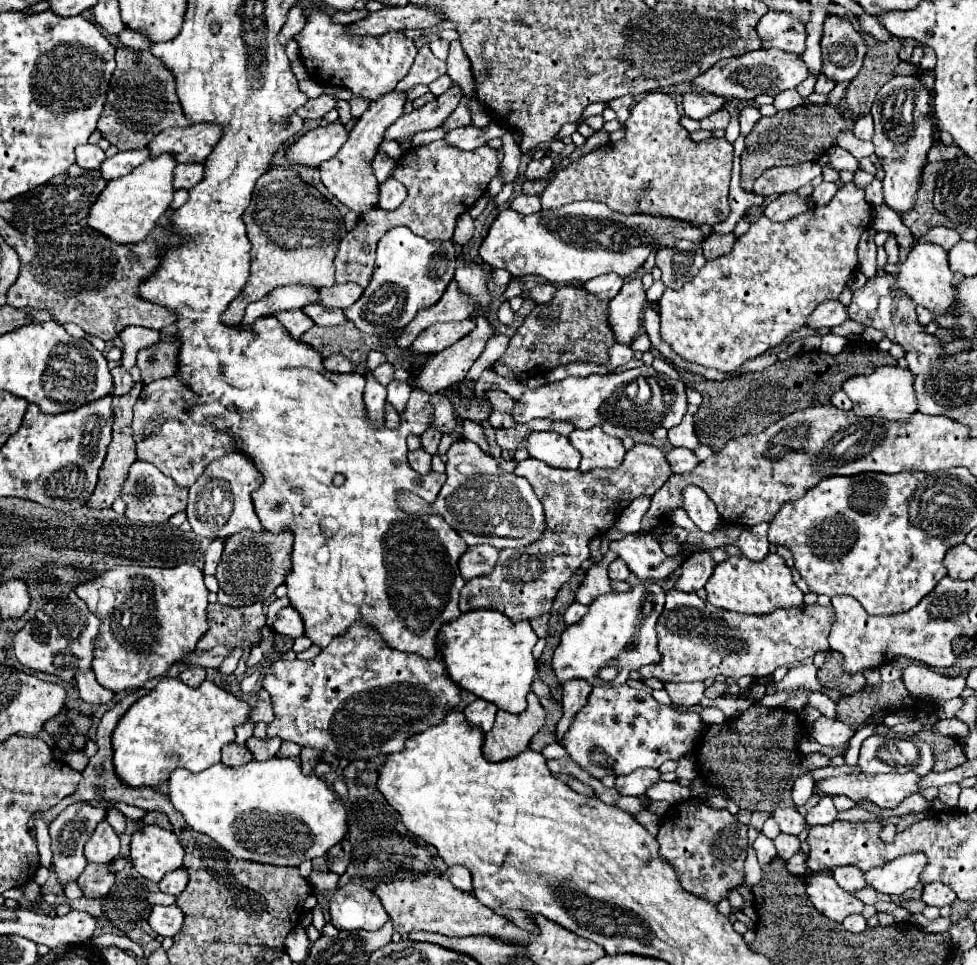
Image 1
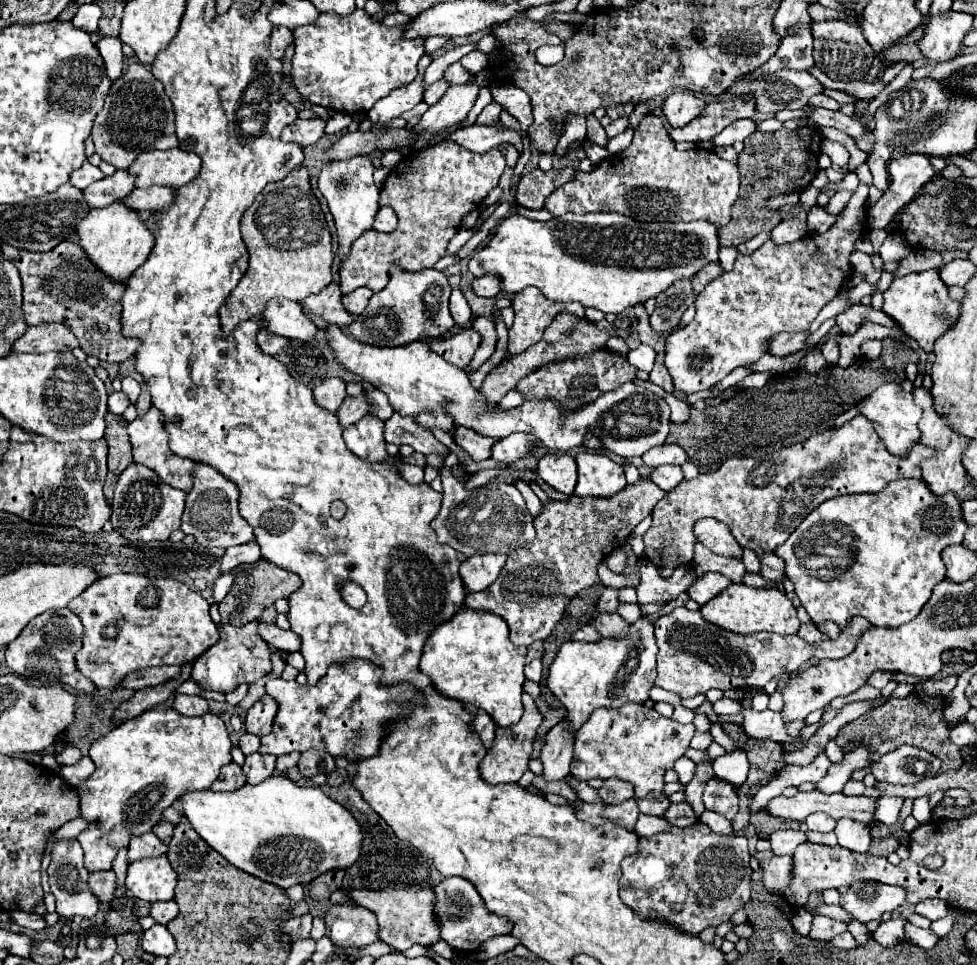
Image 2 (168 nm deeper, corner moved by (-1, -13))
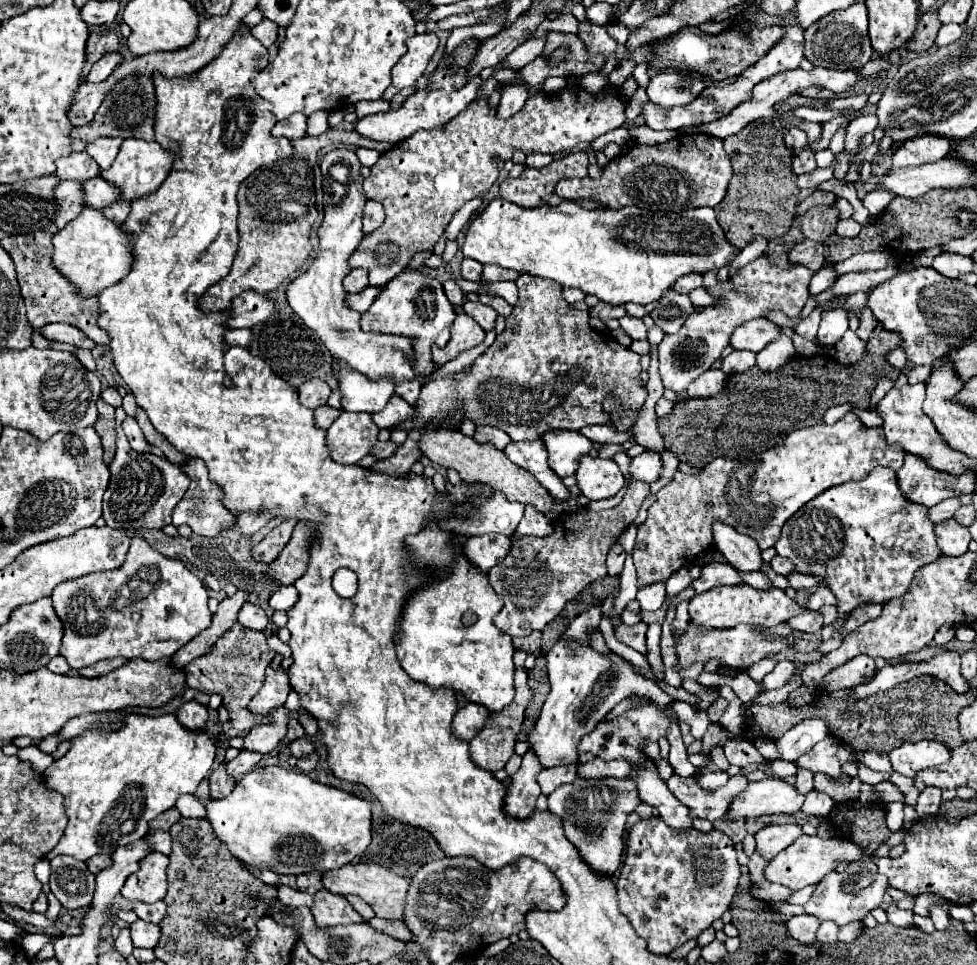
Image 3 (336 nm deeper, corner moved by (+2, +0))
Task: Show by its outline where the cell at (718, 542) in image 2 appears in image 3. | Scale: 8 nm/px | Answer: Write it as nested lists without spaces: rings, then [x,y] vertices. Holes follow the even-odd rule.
[[[716,522],[714,542],[716,542],[716,548],[726,556],[728,564],[740,572],[754,572],[754,570],[760,570],[764,564],[758,544],[746,534],[738,534],[732,526]]]

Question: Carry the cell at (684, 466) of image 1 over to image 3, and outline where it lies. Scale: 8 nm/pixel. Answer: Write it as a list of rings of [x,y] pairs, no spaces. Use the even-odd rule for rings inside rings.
[[[642,452],[640,456],[632,458],[630,468],[628,468],[628,476],[634,480],[642,480],[642,482],[654,482],[658,480],[662,470],[662,460],[656,452]]]

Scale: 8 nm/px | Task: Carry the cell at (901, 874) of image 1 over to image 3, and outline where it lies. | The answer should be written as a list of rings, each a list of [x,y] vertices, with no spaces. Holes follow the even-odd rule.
[[[870,860],[852,862],[844,872],[830,872],[830,874],[826,874],[826,878],[822,878],[818,882],[812,898],[804,904],[804,912],[814,918],[820,918],[820,922],[832,920],[838,926],[858,922],[882,904],[886,886],[888,886],[888,880],[886,880],[886,876],[882,876],[878,872],[874,862],[870,862]]]

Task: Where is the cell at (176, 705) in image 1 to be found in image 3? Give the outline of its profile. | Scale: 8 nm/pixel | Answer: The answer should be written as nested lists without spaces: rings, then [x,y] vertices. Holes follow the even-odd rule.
[[[130,714],[122,730],[94,730],[74,738],[70,750],[44,772],[44,786],[64,796],[68,818],[62,840],[46,858],[68,854],[88,860],[144,838],[152,818],[170,810],[182,794],[196,792],[214,756],[216,748],[208,734],[182,728],[172,714],[154,718]]]

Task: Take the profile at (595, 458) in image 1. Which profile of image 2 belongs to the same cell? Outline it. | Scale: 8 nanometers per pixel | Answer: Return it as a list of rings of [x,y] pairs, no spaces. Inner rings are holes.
[[[581,451],[577,453],[575,461],[579,467],[579,481],[575,487],[575,495],[611,497],[627,485],[623,465],[609,459],[607,455]]]

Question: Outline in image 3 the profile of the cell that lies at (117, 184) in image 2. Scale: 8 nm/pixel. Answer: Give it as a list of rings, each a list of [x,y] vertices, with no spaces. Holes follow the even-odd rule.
[[[60,182],[54,190],[54,202],[58,204],[54,214],[56,228],[64,228],[82,210],[82,190],[80,182]]]

